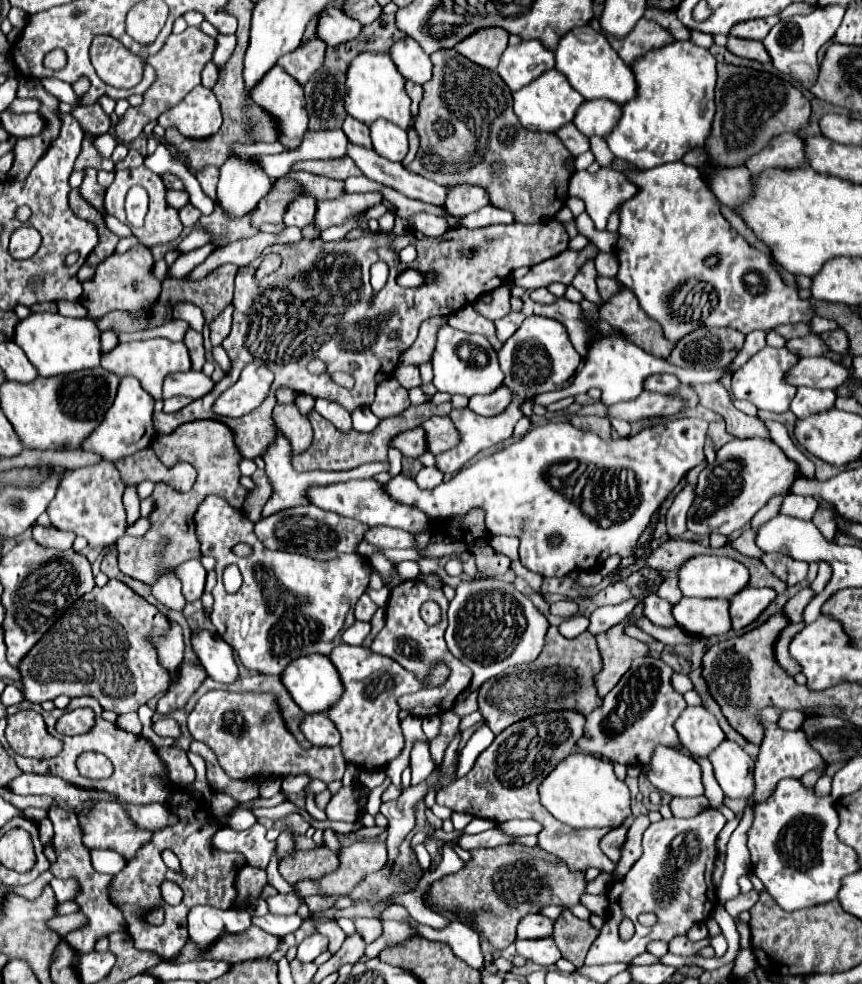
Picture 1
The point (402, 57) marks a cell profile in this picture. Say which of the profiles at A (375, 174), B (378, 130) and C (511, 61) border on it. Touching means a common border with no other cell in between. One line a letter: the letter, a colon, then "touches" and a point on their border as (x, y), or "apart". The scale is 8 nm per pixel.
A: apart
B: apart
C: apart

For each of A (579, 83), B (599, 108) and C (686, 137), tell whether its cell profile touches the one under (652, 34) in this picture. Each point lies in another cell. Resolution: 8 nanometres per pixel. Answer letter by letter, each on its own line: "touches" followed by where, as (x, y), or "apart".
A: touches (613, 48)
B: apart
C: touches (652, 49)

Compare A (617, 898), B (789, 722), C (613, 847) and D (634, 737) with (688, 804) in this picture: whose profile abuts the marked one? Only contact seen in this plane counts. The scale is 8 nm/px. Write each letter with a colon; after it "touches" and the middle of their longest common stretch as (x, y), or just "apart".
A: touches (692, 815)
B: apart
C: apart
D: apart

